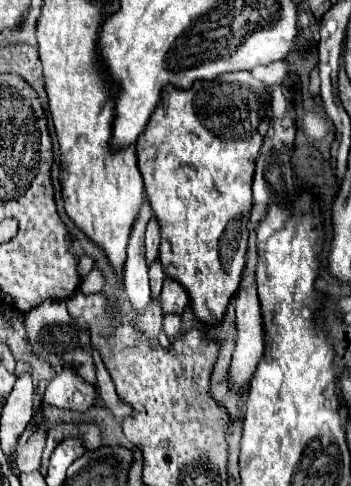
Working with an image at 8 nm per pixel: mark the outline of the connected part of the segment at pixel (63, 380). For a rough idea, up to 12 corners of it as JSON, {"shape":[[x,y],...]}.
{"shape":[[64,368],[48,382],[40,408],[86,412],[94,386]]}

